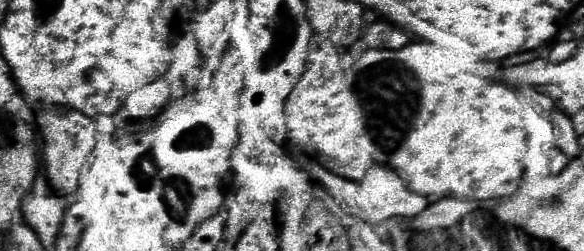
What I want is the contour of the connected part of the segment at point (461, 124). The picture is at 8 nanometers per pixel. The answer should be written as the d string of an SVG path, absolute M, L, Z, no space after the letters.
M432 22L432 42L418 36L424 41L428 42L410 42L406 44L404 48L400 50L388 50L388 48L368 48L362 58L354 64L354 74L356 74L356 80L354 80L354 98L356 98L356 104L360 106L362 114L364 114L364 144L366 144L366 150L372 154L372 158L376 162L384 162L384 164L390 164L398 174L400 178L408 184L410 190L422 194L422 196L436 196L436 198L442 198L442 196L454 196L454 198L478 198L478 200L488 200L488 198L502 198L502 196L508 196L512 194L520 182L522 182L522 168L524 168L524 152L526 152L526 132L524 132L524 124L522 124L522 116L520 116L520 109L532 109L533 112L540 114L536 108L534 108L534 102L528 98L528 88L534 88L531 85L511 87L508 84L502 82L502 80L486 80L486 78L480 78L472 72L472 66L476 62L484 62L484 60L492 60L488 58L488 54L482 50L482 46L478 44L472 44L468 41L468 38L464 38L462 34L456 34L452 26L448 26L446 22Z

